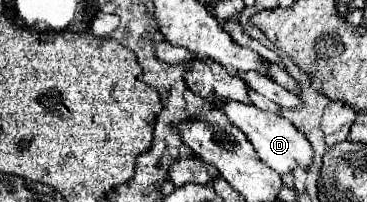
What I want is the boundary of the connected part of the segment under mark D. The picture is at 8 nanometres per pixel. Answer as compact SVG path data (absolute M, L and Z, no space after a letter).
M221 99L221 111L227 115L227 119L235 127L239 127L247 135L247 139L259 153L259 159L271 169L275 169L277 173L291 173L295 167L303 167L303 169L311 167L311 161L313 161L311 143L287 119L271 111L261 111L255 105L245 105L245 103L235 103L235 101L225 101L225 99Z

